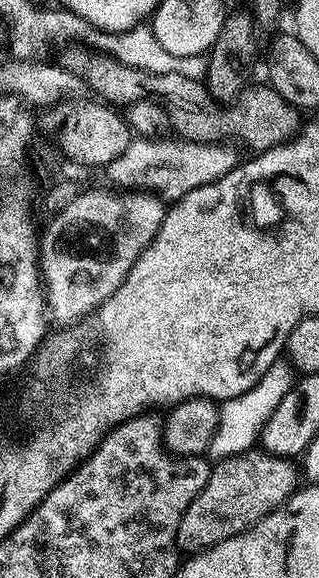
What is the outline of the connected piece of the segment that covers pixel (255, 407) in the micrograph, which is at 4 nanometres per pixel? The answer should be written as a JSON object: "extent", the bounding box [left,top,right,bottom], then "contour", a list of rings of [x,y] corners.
{"extent":[209,361,293,460],"contour":[[[276,361],[255,381],[255,386],[248,387],[245,393],[222,400],[217,433],[213,433],[213,441],[209,448],[212,460],[231,459],[234,455],[248,454],[254,448],[251,446],[260,442],[263,426],[269,421],[273,409],[277,409],[277,405],[281,405],[281,397],[285,397],[291,391],[291,375],[293,376],[293,368],[290,362]]]}

